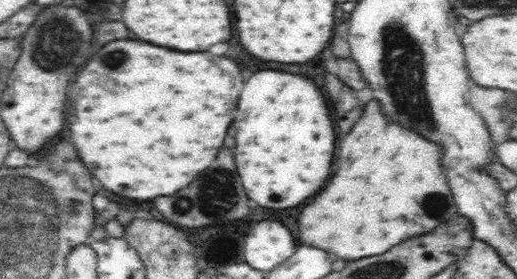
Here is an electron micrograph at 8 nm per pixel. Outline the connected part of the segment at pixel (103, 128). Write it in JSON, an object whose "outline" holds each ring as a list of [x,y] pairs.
{"outline":[[[135,39],[111,41],[87,61],[67,89],[71,141],[81,161],[105,189],[139,201],[173,195],[211,167],[219,149],[226,150],[225,139],[231,127],[235,129],[233,139],[237,137],[239,121],[245,119],[239,109],[243,87],[245,81],[237,63],[227,57],[215,57],[207,51],[171,51]]]}

